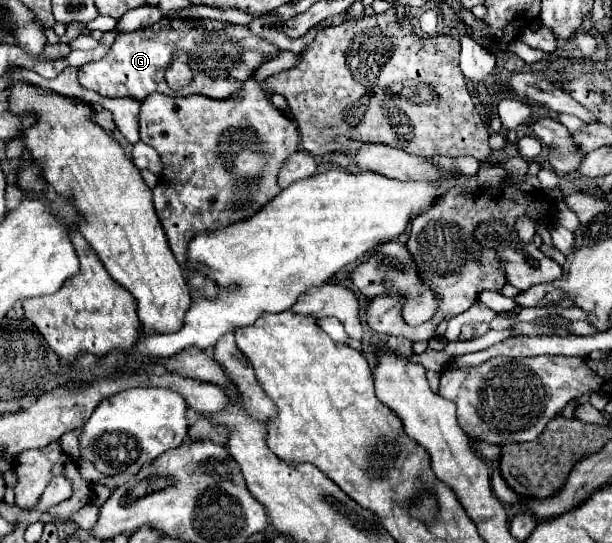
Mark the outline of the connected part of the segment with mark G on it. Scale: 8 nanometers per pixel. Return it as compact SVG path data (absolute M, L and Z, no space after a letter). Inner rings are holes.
M164 19L152 27L136 29L132 33L120 33L114 39L110 51L94 63L86 63L78 69L78 81L84 89L94 89L102 97L134 97L144 101L150 93L166 93L164 79L172 51L184 49L192 55L194 81L180 91L180 95L206 95L212 99L226 99L236 93L244 81L260 67L266 55L276 57L278 49L250 33L244 25L230 25L208 19Z

